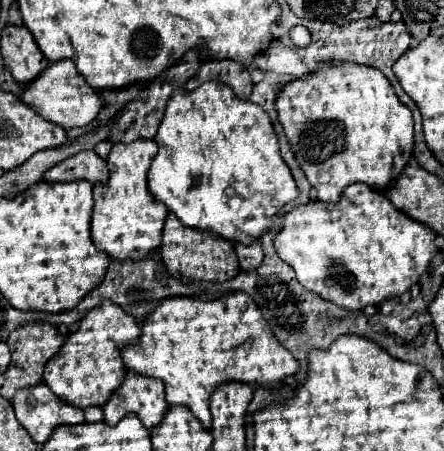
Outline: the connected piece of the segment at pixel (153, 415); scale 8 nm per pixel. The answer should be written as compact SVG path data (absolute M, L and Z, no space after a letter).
M127 372L123 386L103 406L105 422L109 426L115 426L129 412L135 412L147 430L155 428L155 424L161 422L161 416L165 416L169 410L163 388L163 382L157 378Z

